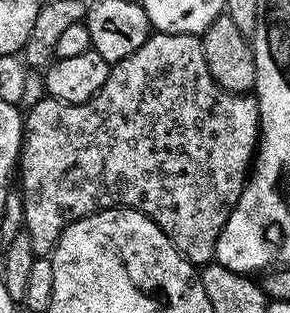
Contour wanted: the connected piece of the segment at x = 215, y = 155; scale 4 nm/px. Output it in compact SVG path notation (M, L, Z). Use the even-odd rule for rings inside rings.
M155 32L146 42L145 46L140 46L139 49L133 50L133 54L129 54L129 58L121 58L121 62L111 65L111 73L105 82L105 86L101 86L101 90L97 90L97 94L89 102L84 104L66 104L60 100L50 98L40 98L30 105L31 108L25 112L25 127L23 130L23 146L19 153L17 161L17 180L19 176L18 191L23 194L23 227L29 234L29 242L33 242L33 250L36 257L50 257L51 252L57 246L57 242L61 238L61 234L65 230L65 226L69 226L74 220L80 220L82 216L91 216L93 213L104 208L132 208L138 212L144 212L154 224L159 227L162 232L167 235L169 242L173 242L173 246L181 253L186 260L190 260L196 266L212 263L215 260L215 251L217 250L217 238L221 238L221 230L225 226L225 222L229 218L229 214L235 208L235 204L241 198L243 193L243 185L249 179L249 173L253 167L253 161L257 155L257 145L259 142L259 101L251 94L240 94L237 92L227 92L213 78L213 74L209 74L209 66L205 62L205 50L203 42L199 36L190 36L184 32Z

